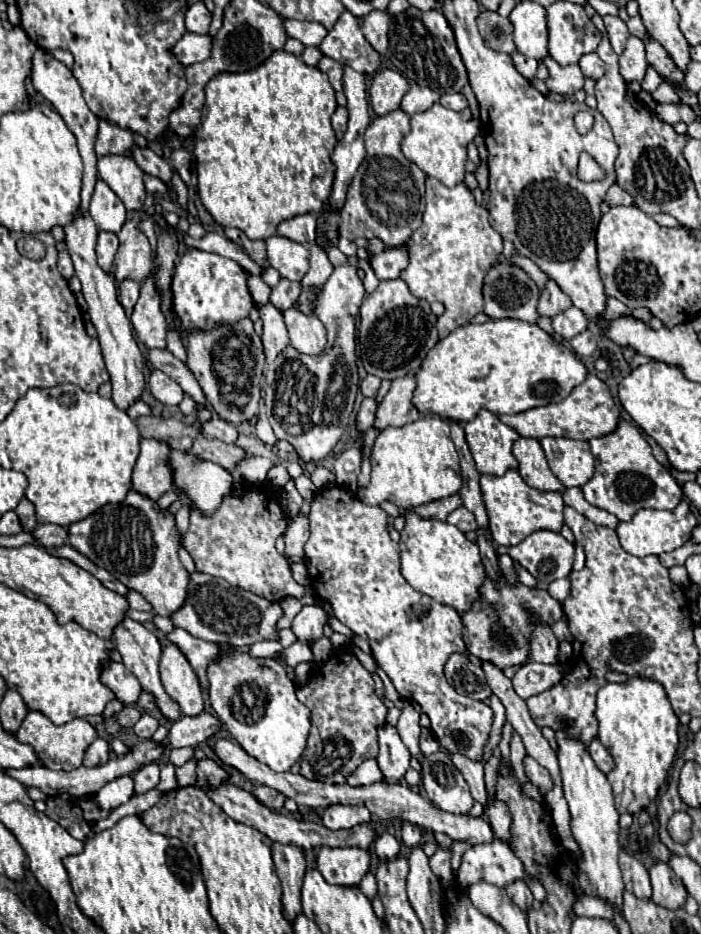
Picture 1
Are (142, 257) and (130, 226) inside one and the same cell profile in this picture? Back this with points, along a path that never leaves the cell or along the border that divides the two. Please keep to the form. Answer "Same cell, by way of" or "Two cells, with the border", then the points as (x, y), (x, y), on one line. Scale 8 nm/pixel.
Same cell, by way of (143, 256)

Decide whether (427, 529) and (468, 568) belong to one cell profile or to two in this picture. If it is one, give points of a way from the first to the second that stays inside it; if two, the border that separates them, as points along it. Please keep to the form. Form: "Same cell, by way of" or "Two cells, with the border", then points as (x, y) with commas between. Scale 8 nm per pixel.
Same cell, by way of (423, 533), (433, 550), (433, 562), (467, 566)

